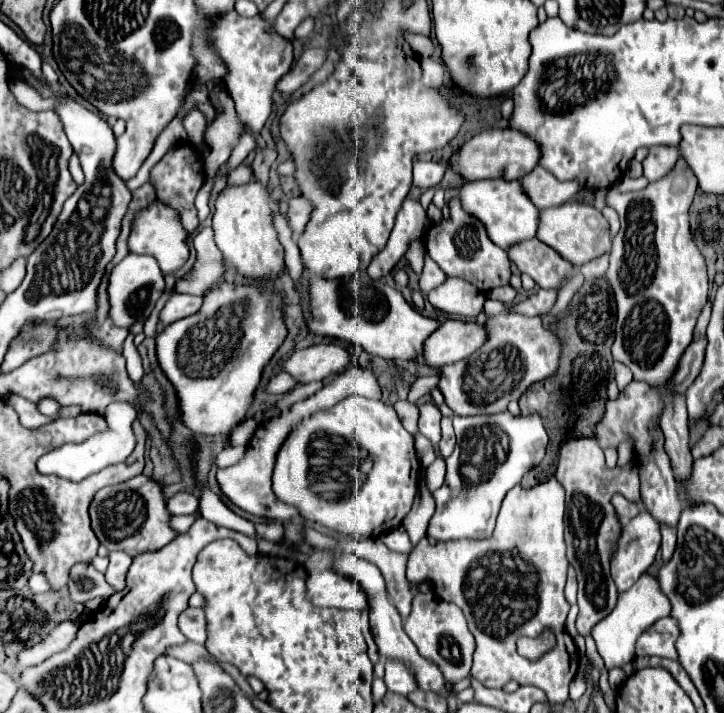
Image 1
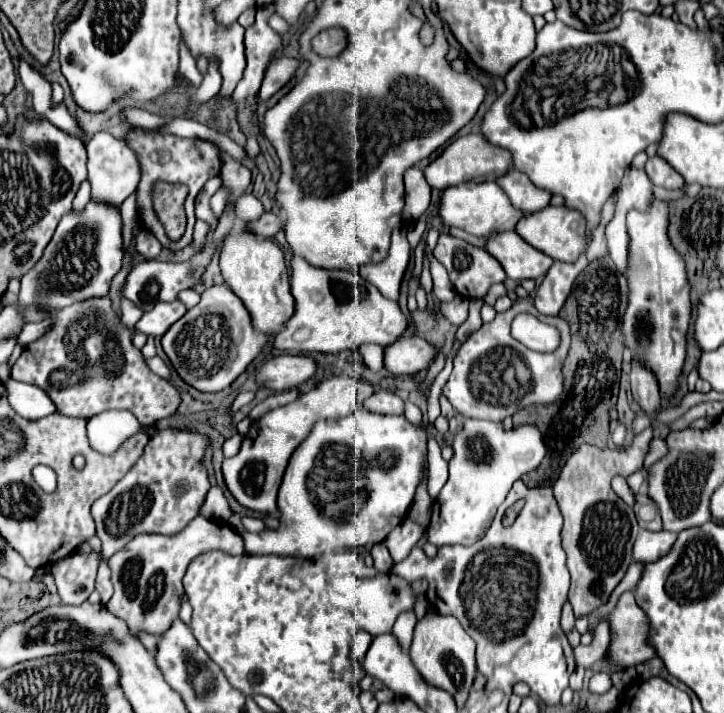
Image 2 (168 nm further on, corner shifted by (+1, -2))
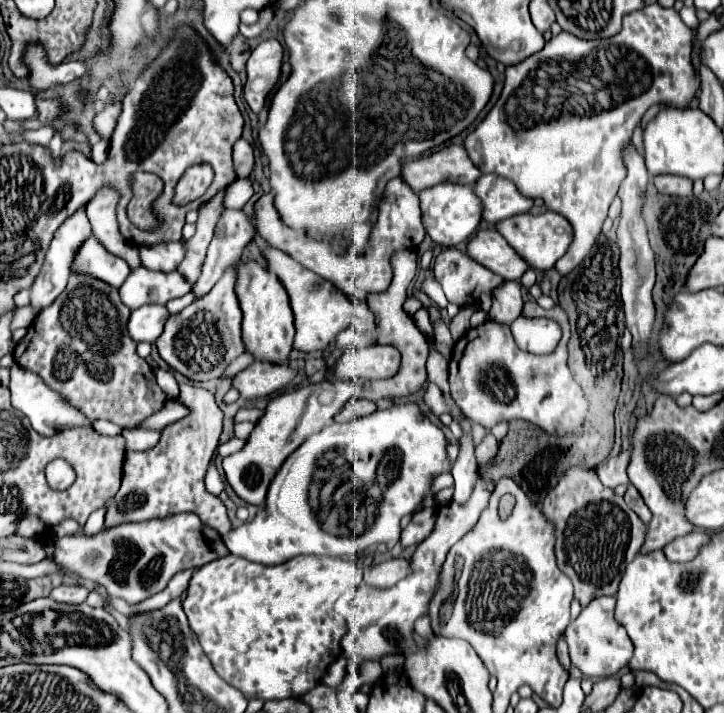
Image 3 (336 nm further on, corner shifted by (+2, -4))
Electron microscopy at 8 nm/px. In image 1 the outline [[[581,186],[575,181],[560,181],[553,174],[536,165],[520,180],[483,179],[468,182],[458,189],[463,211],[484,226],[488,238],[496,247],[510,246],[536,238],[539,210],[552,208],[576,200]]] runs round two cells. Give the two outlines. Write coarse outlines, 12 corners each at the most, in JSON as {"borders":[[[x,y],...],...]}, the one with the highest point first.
{"borders":[[[539,165],[519,181],[539,210],[576,200],[581,186]],[[518,180],[458,189],[496,247],[536,238],[539,208]]]}

